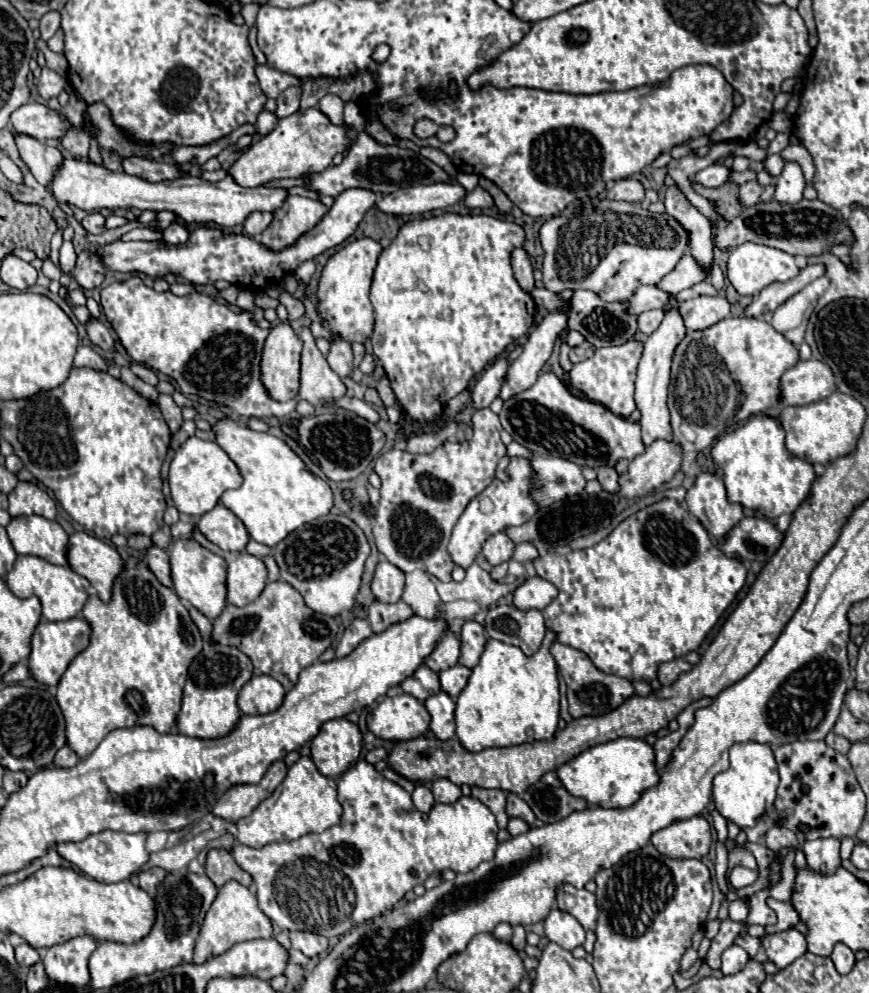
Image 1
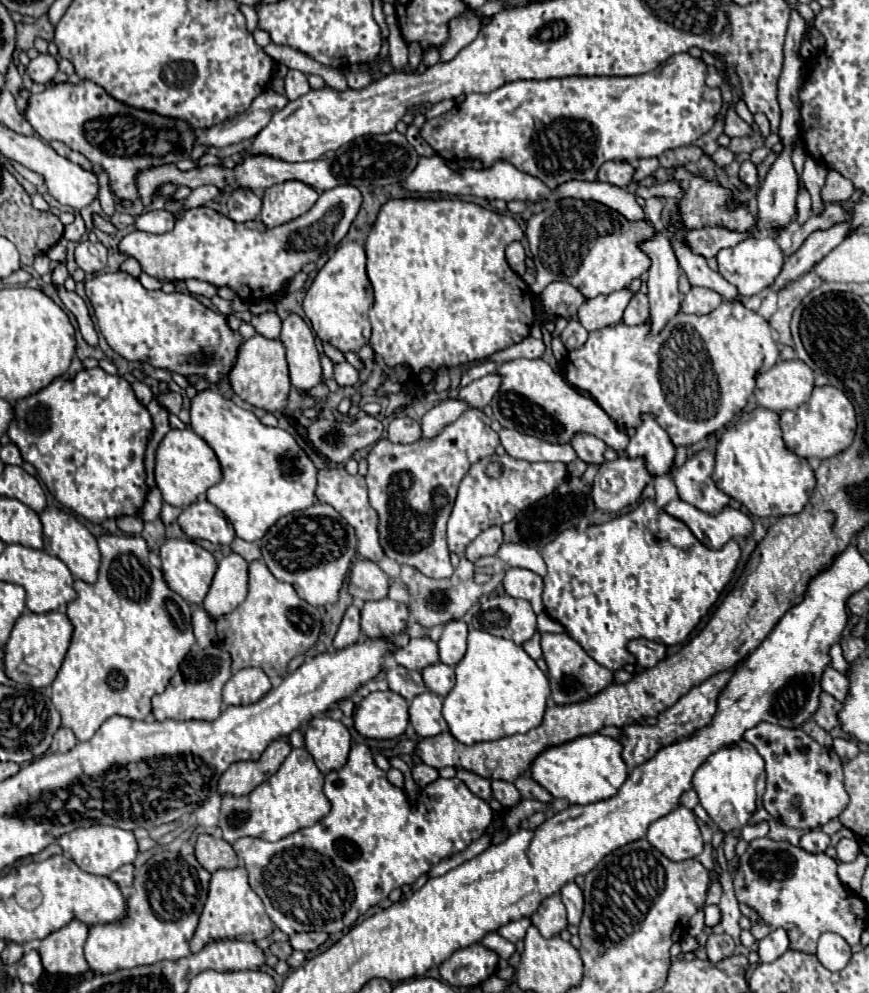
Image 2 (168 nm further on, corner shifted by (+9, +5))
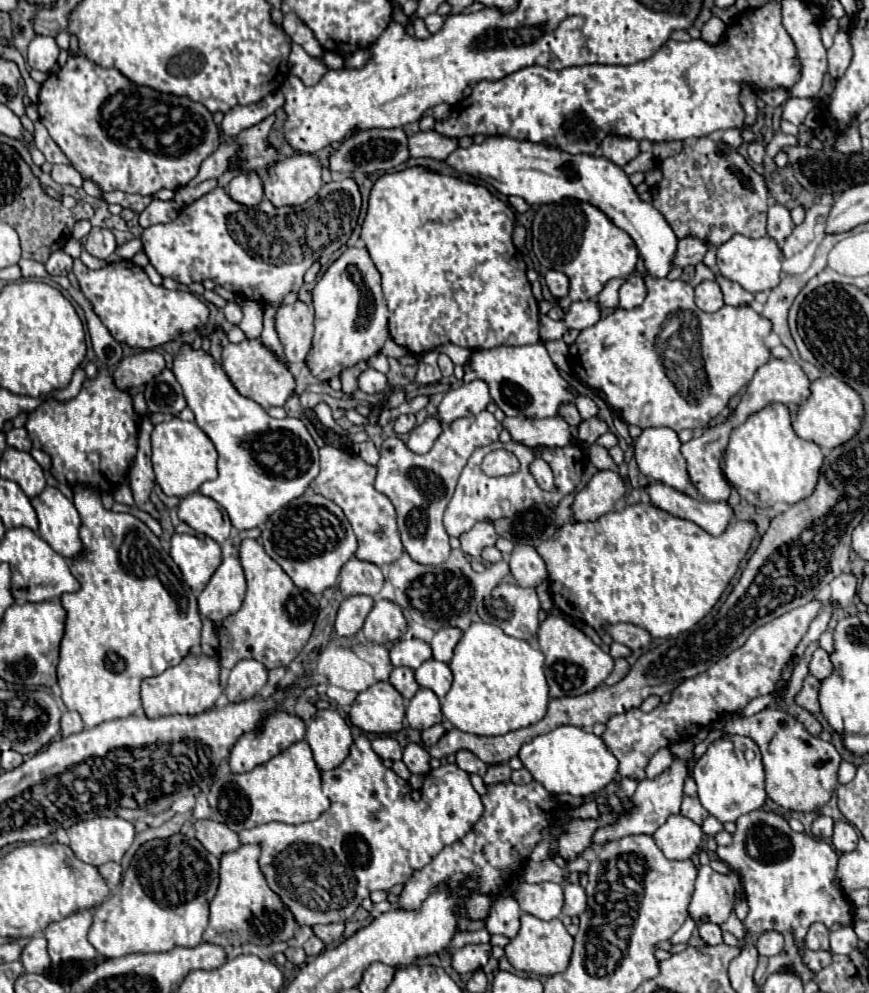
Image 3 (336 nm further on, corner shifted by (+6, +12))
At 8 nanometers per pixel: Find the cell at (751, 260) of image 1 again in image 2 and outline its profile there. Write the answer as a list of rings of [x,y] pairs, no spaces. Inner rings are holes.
[[[761,234],[755,238],[747,238],[737,246],[721,250],[717,254],[717,262],[719,262],[719,274],[729,284],[733,284],[741,296],[753,296],[753,294],[761,294],[777,278],[777,274],[783,268],[783,252],[773,236]]]

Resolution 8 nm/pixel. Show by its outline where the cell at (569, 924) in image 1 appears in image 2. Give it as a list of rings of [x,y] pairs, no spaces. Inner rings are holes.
[[[553,894],[551,898],[545,898],[539,910],[531,916],[531,922],[539,928],[541,936],[545,938],[559,936],[563,930],[567,930],[567,914],[561,898],[557,894]]]

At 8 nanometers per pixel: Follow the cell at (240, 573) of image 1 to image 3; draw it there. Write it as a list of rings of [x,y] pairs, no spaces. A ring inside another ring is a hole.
[[[226,557],[216,569],[206,589],[198,595],[198,611],[202,617],[222,623],[228,615],[238,611],[246,593],[246,579],[238,557]]]

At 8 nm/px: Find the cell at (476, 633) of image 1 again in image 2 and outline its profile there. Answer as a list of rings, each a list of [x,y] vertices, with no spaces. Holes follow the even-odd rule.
[[[463,620],[449,622],[443,628],[437,646],[439,646],[439,660],[443,664],[455,666],[457,662],[461,662],[467,648],[467,624]]]

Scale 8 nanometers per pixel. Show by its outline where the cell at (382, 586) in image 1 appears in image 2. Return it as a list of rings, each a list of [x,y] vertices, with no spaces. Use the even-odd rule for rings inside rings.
[[[357,560],[351,572],[349,592],[357,600],[381,600],[389,592],[389,576],[379,568],[377,562]]]

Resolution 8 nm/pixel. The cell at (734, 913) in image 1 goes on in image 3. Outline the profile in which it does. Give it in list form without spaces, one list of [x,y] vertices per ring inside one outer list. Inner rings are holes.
[[[756,809],[736,819],[736,833],[732,835],[732,843],[718,847],[716,855],[742,877],[742,889],[750,907],[750,913],[744,919],[744,927],[752,933],[792,931],[804,963],[812,971],[826,967],[830,957],[826,957],[822,951],[810,951],[804,945],[804,937],[808,927],[816,921],[824,923],[826,927],[836,921],[842,925],[852,923],[852,905],[848,903],[846,895],[832,883],[838,861],[836,849],[808,833],[794,833],[788,821],[780,815]]]

